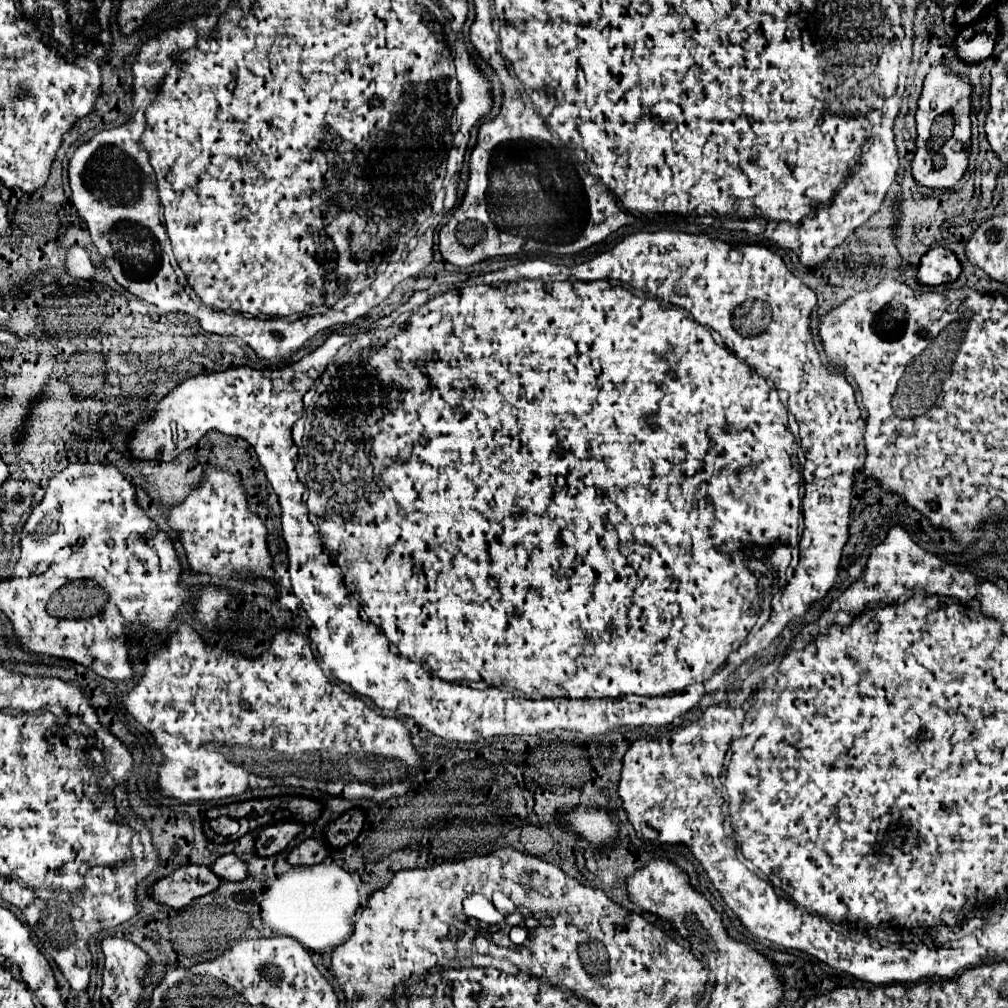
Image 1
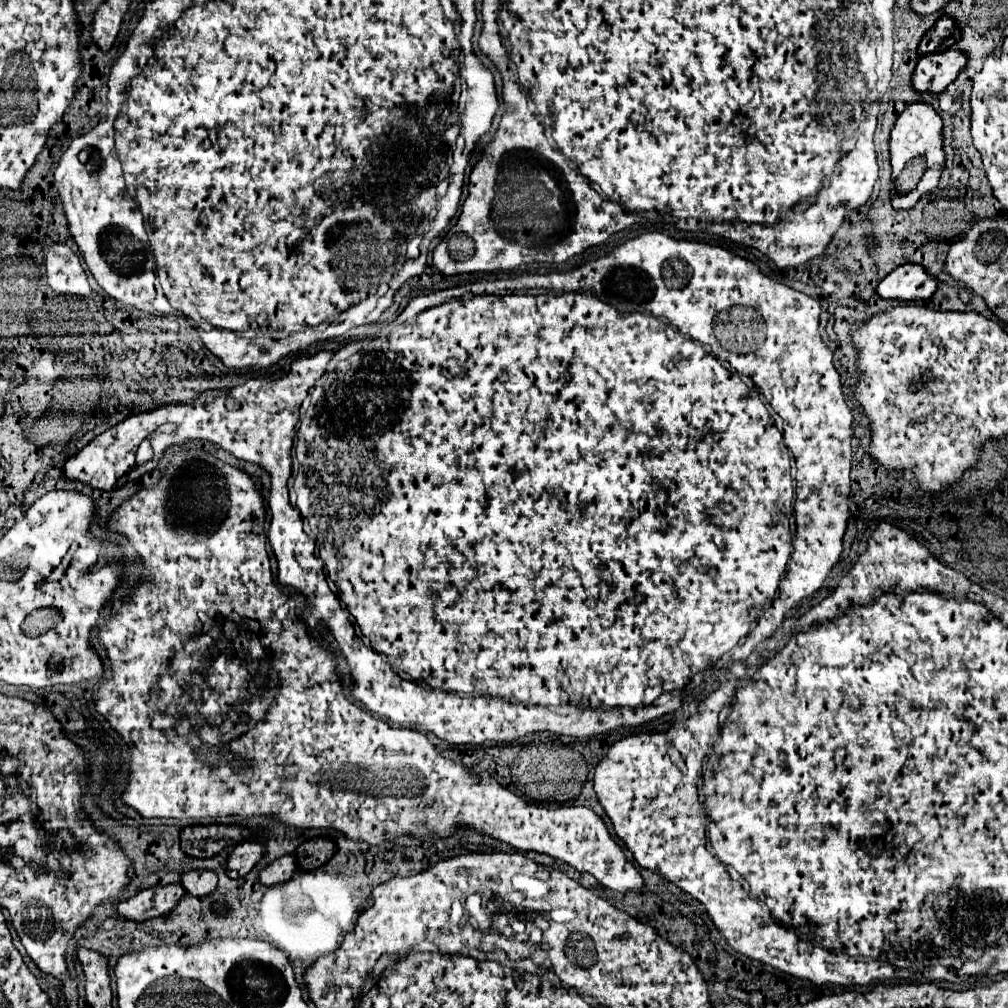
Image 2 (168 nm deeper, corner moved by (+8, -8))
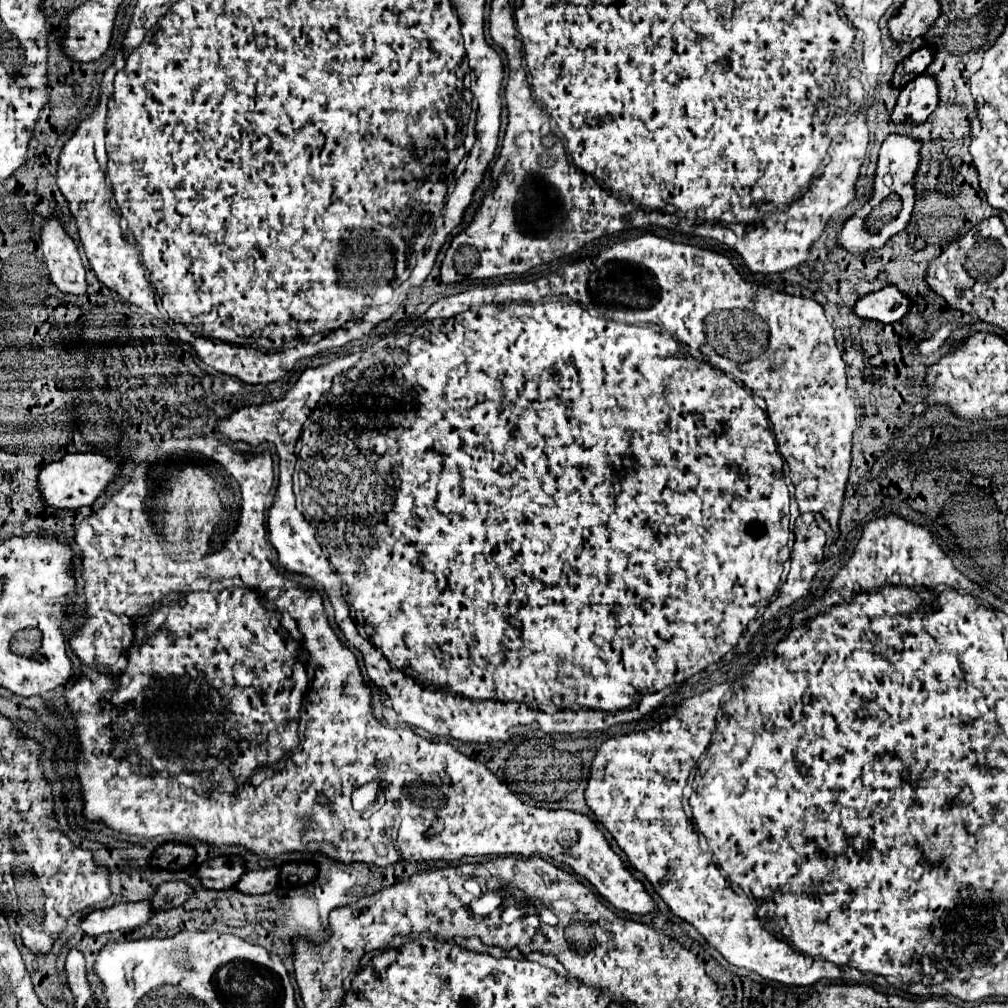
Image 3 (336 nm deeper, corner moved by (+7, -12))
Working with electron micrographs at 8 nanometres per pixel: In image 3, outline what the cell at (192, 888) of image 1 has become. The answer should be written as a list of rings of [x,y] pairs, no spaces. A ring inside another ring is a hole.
[[[127,902],[127,904],[115,904],[105,910],[93,910],[81,920],[81,930],[87,936],[99,936],[103,932],[115,932],[115,930],[133,930],[149,916],[153,910],[149,908],[149,902]]]

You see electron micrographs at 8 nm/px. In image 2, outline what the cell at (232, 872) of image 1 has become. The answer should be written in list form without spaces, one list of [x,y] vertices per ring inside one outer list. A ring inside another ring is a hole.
[[[192,870],[182,876],[180,880],[184,884],[184,890],[192,896],[208,896],[218,886],[218,876],[212,870]]]

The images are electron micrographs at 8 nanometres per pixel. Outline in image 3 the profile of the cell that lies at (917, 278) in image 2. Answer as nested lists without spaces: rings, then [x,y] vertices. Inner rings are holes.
[[[885,286],[877,292],[861,296],[855,302],[853,312],[861,320],[891,324],[901,320],[909,312],[909,306],[911,306],[911,300],[905,294],[901,294],[895,286]]]

